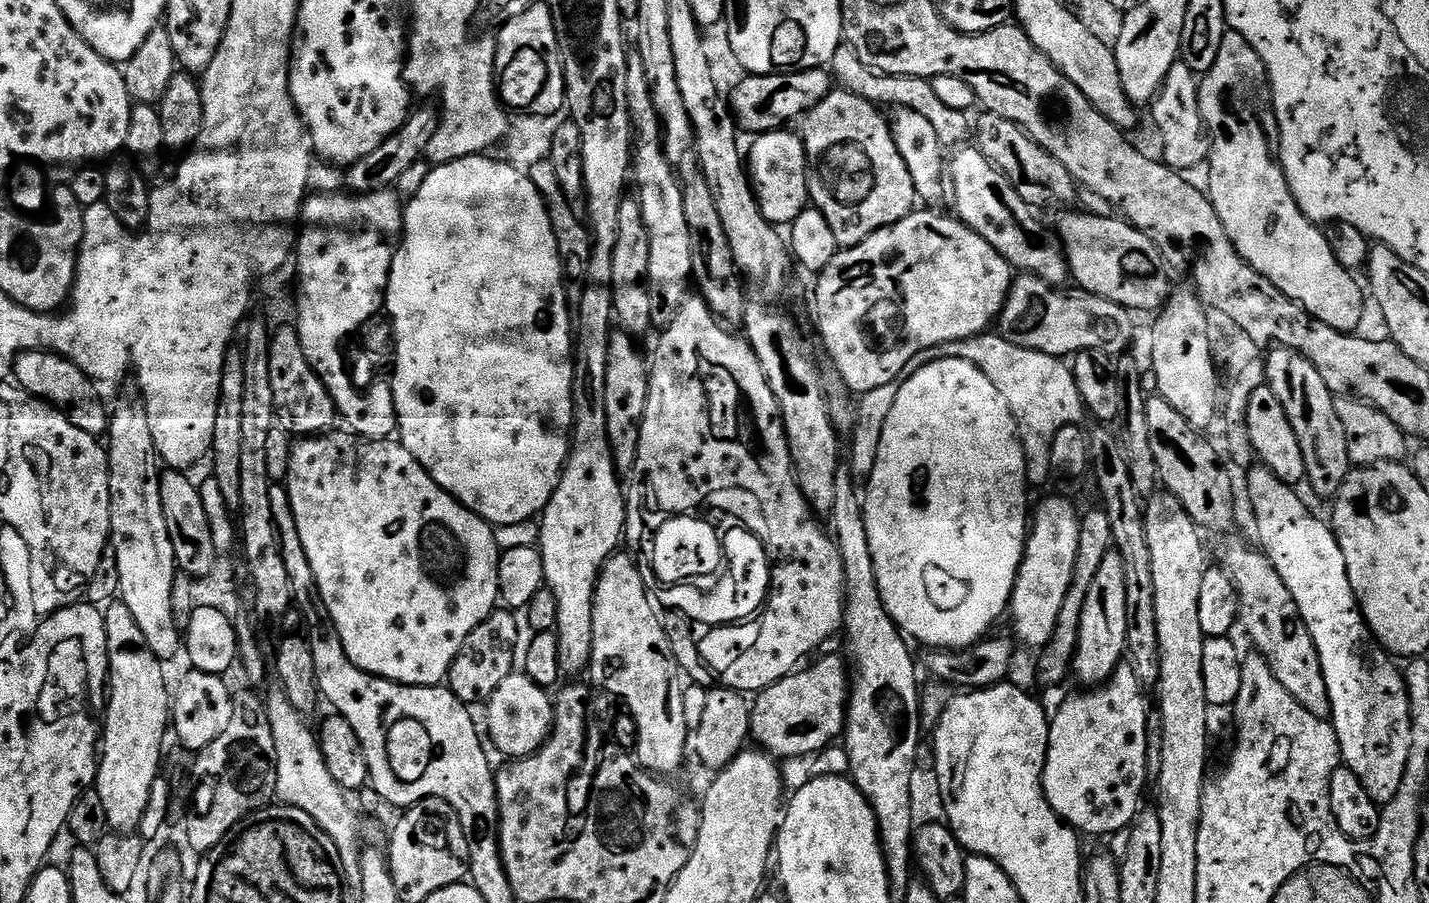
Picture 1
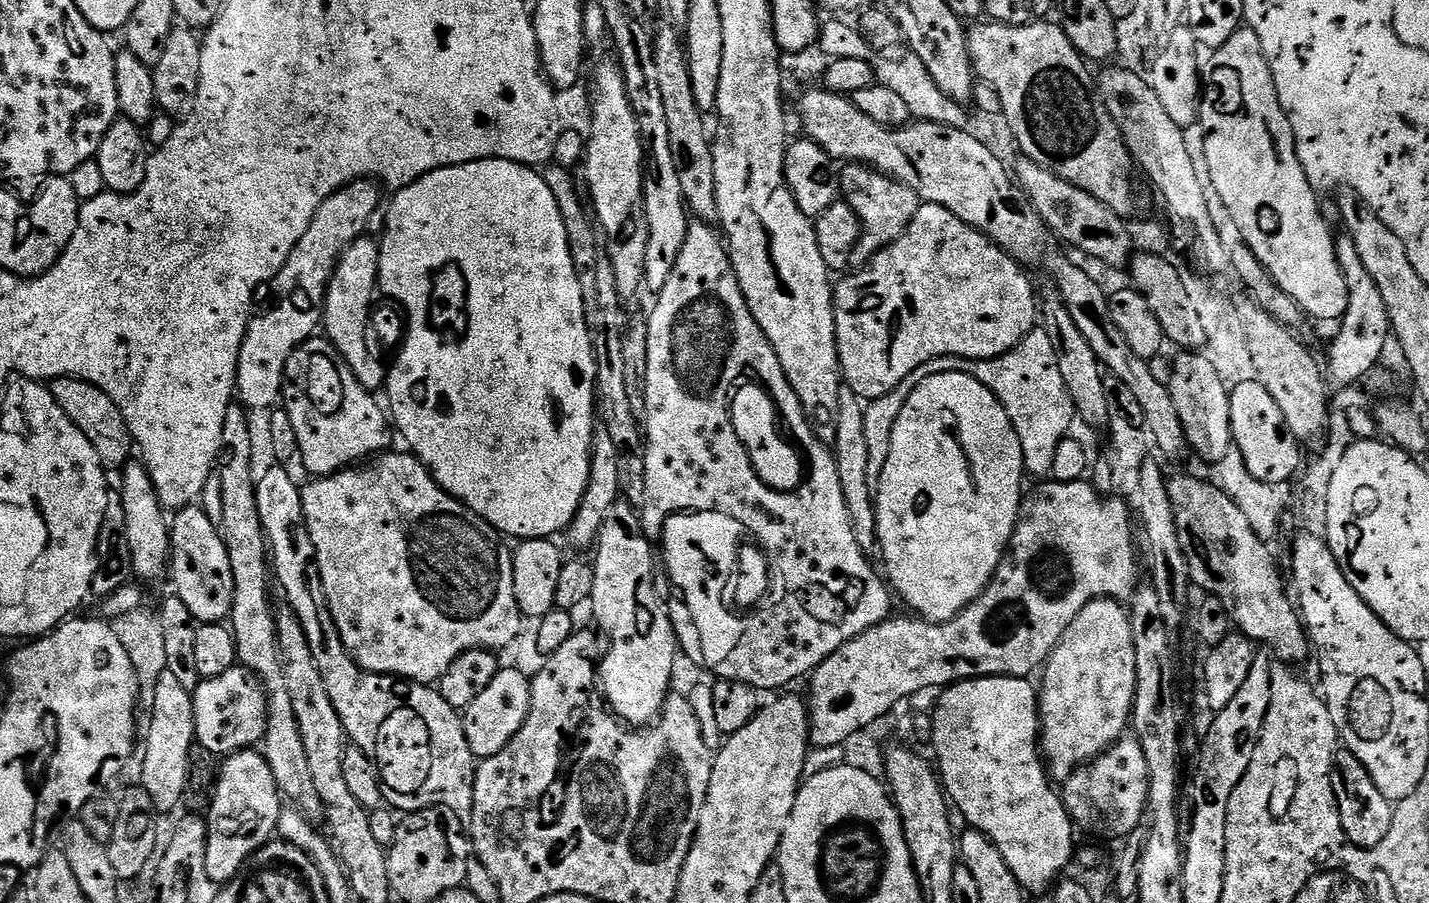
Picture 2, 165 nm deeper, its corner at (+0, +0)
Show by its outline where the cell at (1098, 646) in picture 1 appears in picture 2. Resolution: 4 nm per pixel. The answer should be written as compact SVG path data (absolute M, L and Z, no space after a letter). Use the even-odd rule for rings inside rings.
M1098 599L1083 608L1070 622L1066 634L1048 657L1043 667L1044 688L1039 693L1040 734L1042 756L1053 781L1063 782L1082 764L1095 760L1125 735L1132 718L1132 703L1136 698L1136 658L1134 634L1130 630L1129 611L1116 600Z

